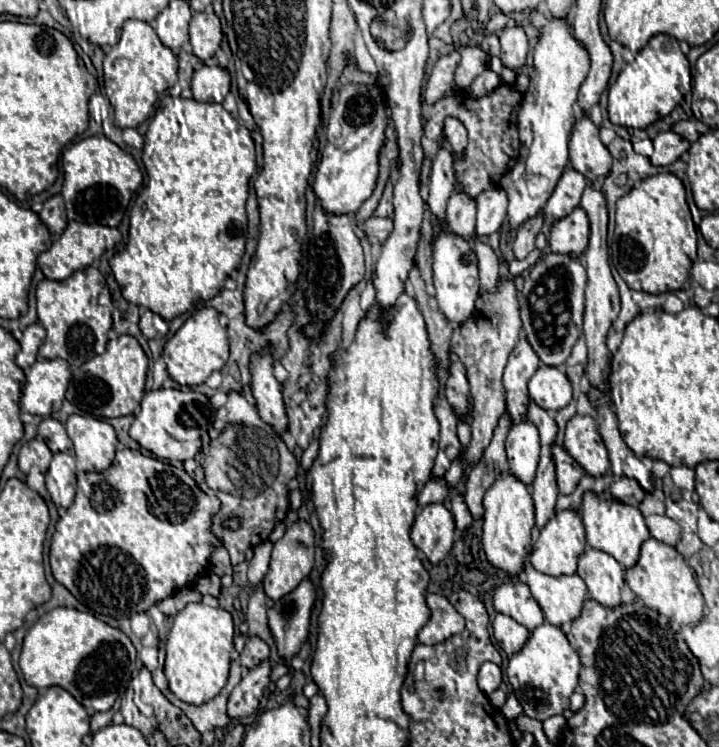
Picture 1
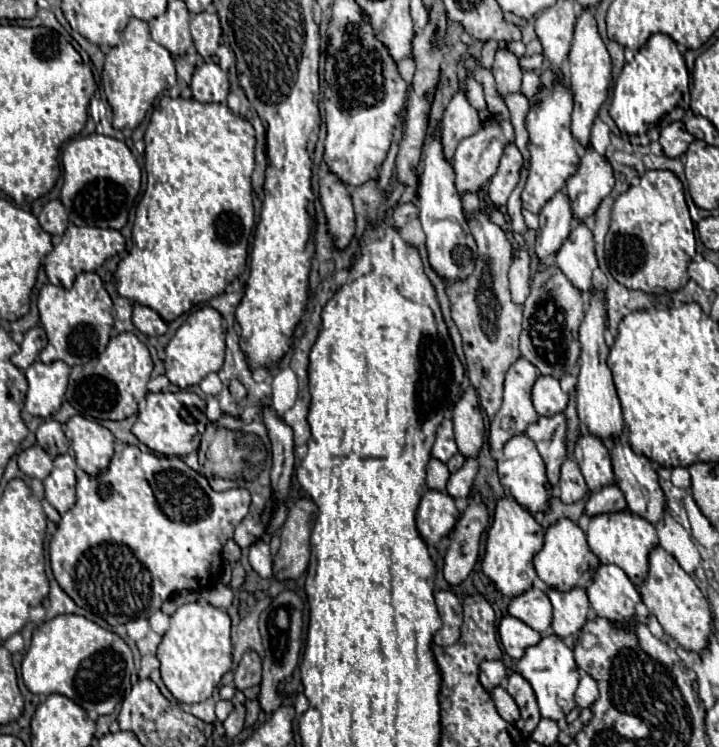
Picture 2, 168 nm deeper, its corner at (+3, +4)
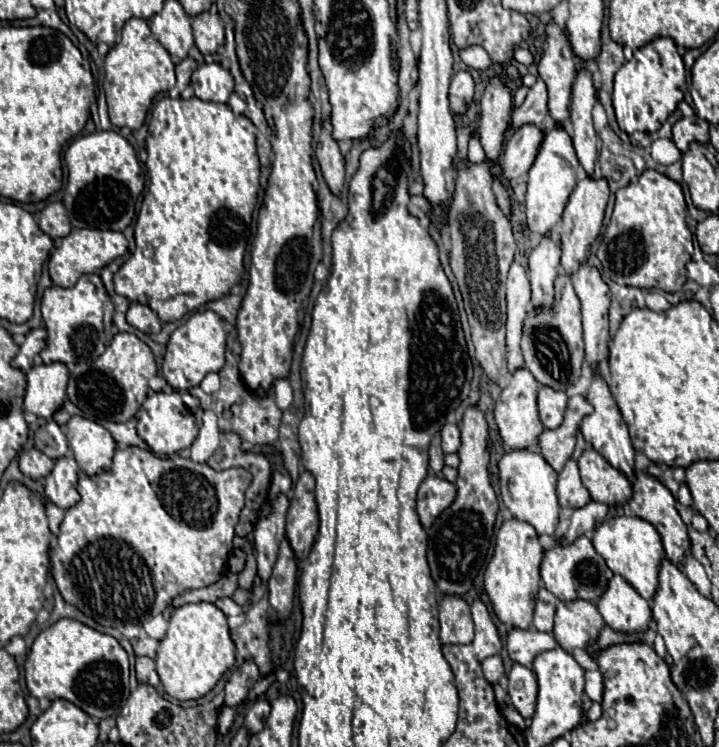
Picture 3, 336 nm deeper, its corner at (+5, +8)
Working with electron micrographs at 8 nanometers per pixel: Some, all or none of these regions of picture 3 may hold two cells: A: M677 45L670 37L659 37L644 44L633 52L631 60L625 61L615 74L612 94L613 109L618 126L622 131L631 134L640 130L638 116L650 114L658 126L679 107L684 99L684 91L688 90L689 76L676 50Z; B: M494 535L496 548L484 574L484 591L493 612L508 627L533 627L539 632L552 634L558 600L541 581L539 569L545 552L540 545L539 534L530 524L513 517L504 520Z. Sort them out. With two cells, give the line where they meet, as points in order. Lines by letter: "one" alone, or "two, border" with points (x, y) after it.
A: one
B: two, border (542, 584), (536, 592), (531, 626)

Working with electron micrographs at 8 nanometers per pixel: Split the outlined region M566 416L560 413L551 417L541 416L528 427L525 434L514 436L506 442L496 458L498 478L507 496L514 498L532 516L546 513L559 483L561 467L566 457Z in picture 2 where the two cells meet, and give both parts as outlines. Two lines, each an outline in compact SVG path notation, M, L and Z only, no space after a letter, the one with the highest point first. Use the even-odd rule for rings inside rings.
M564 413L551 417L541 416L525 432L542 456L547 480L554 489L559 483L562 464L567 459L566 423Z
M526 433L510 438L496 461L498 478L507 496L514 498L515 502L526 508L532 516L539 512L546 513L552 497L555 495L555 489L550 486L547 480L546 466L542 456L540 456L534 442L526 436Z

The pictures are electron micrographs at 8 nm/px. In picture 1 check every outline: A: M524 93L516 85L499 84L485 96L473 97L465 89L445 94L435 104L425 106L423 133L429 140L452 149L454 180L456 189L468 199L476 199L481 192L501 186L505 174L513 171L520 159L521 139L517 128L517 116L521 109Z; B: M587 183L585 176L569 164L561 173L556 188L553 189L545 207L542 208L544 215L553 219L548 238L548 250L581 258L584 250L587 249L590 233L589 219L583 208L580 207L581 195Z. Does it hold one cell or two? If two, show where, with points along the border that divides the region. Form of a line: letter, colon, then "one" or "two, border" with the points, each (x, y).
A: two, border (445, 145), (444, 121), (449, 116), (463, 124), (467, 135), (465, 146), (452, 153)
B: two, border (579, 206), (577, 205), (568, 213), (553, 221)

